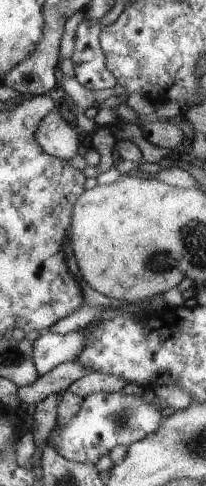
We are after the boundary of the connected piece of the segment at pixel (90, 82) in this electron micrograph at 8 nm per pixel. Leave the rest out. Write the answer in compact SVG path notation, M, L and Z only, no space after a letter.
M89 19L83 20L78 24L75 36L75 51L70 57L75 70L75 79L81 86L92 91L102 91L107 89L113 89L116 80L115 77L109 72L106 67L105 55L100 47L99 35L101 32L101 24L97 20Z

